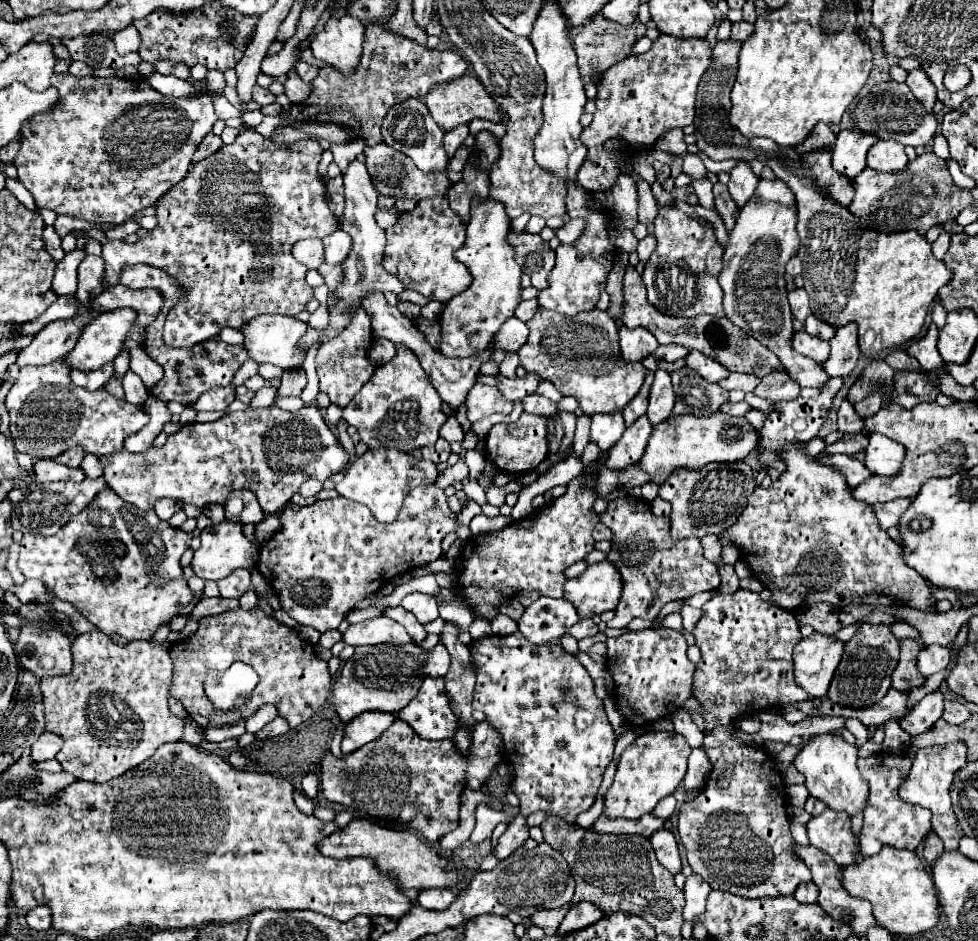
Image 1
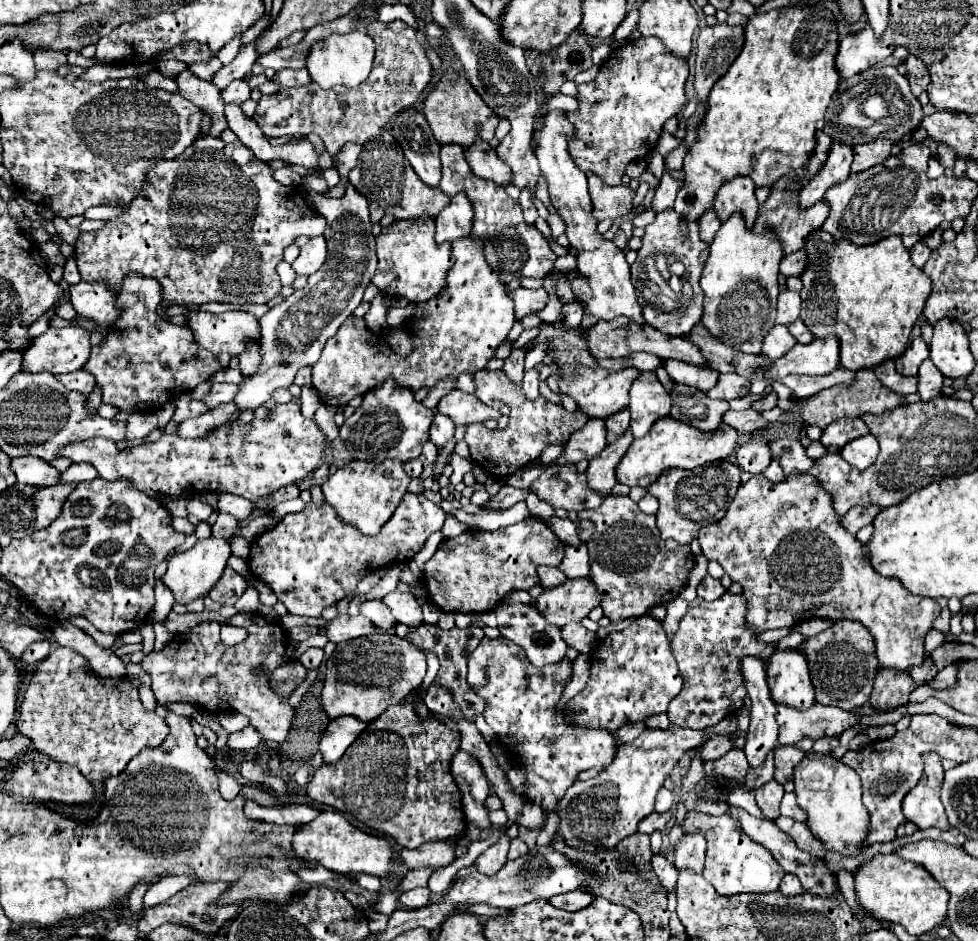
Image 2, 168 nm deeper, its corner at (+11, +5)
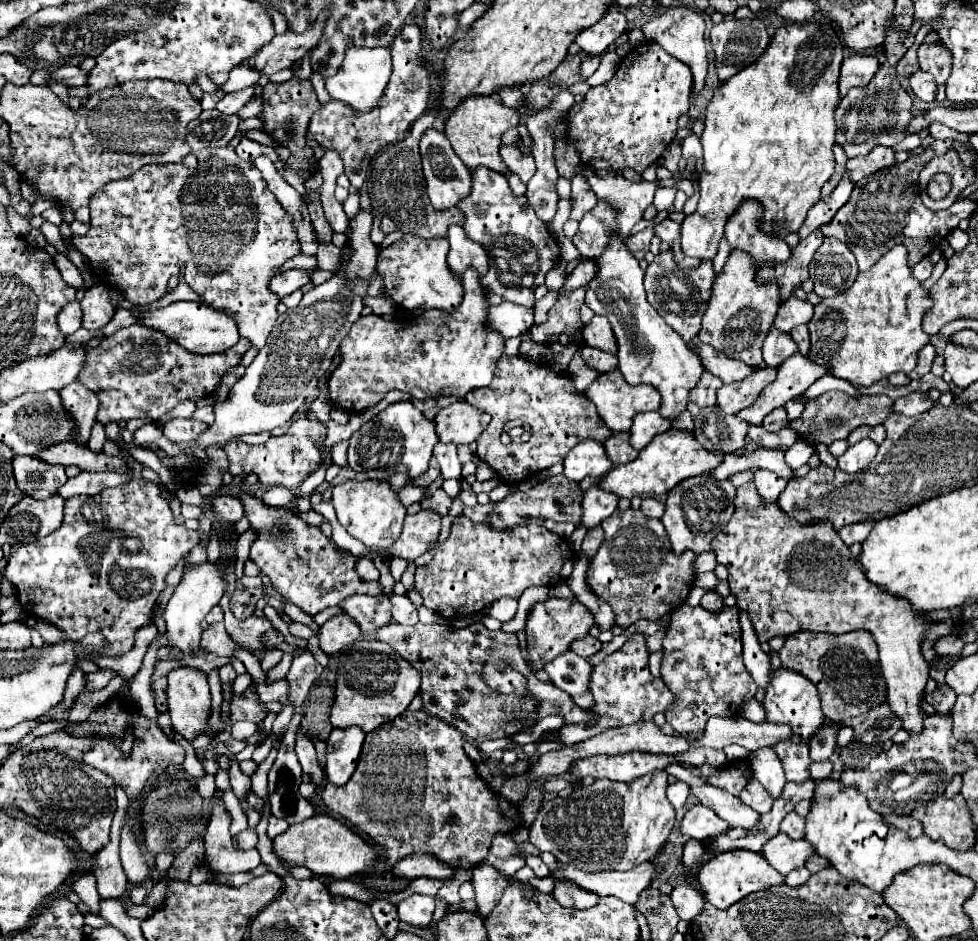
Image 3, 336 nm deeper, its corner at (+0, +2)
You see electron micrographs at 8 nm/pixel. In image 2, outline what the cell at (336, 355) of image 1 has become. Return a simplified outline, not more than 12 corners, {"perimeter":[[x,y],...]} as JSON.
{"perimeter":[[480,238],[452,242],[400,358],[348,318],[312,366],[324,404],[416,392],[488,364],[516,322]]}

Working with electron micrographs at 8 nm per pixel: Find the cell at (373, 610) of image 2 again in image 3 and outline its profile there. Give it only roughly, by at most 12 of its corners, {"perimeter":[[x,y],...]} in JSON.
{"perimeter":[[385,595],[347,597],[339,607],[365,635],[391,621]]}

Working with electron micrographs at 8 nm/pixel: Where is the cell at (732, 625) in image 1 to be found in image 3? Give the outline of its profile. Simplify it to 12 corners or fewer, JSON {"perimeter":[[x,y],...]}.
{"perimeter":[[683,603],[663,639],[675,733],[755,695],[739,609]]}

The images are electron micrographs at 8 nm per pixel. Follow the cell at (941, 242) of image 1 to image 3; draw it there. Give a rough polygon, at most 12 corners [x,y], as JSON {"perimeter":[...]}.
{"perimeter":[[929,257],[911,267],[917,281],[929,279],[933,265]]}

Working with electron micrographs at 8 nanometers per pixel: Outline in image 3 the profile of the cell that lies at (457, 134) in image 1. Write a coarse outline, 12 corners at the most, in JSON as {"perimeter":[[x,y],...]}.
{"perimeter":[[471,171],[459,201],[483,245],[487,303],[535,305],[559,247],[503,175]]}

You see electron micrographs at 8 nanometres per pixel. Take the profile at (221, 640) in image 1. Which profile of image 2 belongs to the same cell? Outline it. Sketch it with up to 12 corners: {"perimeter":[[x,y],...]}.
{"perimeter":[[258,612],[236,646],[220,622],[152,650],[158,704],[238,710],[284,742],[294,708],[270,684],[288,636]]}

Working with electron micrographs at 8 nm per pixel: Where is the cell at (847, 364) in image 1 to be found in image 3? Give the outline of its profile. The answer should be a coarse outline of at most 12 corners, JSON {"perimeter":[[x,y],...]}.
{"perimeter":[[795,353],[779,365],[777,381],[737,413],[749,425],[805,393],[825,373]]}

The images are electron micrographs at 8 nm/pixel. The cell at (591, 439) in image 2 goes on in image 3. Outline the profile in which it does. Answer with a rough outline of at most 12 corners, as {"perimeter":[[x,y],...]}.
{"perimeter":[[591,439],[565,457],[563,475],[575,483],[601,479],[613,467]]}

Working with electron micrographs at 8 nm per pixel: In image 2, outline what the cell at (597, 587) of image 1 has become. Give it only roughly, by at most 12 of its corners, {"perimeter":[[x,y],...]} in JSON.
{"perimeter":[[590,576],[544,588],[536,598],[558,628],[580,622],[600,594]]}

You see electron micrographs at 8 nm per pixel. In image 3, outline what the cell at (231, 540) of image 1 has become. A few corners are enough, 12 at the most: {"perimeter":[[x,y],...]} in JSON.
{"perimeter":[[223,561],[193,565],[163,619],[169,647],[199,649],[225,593]]}

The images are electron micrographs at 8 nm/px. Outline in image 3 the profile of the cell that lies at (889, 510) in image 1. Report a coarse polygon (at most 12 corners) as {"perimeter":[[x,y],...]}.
{"perimeter":[[873,523],[845,525],[837,533],[845,545],[863,543]]}

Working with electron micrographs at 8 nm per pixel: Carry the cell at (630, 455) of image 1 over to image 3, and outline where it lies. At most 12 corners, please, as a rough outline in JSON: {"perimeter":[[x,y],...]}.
{"perimeter":[[599,489],[583,495],[581,525],[601,525],[617,511],[619,497]]}

